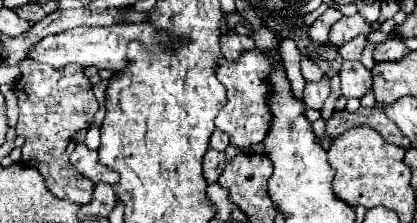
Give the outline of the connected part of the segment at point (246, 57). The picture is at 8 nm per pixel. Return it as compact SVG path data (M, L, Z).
M255 49L243 51L237 61L219 59L217 63L217 79L227 87L227 105L215 117L215 127L231 135L231 143L237 147L251 147L261 143L271 129L271 111L267 109L267 85L263 85L263 77L271 73L271 57L267 53L255 53Z

